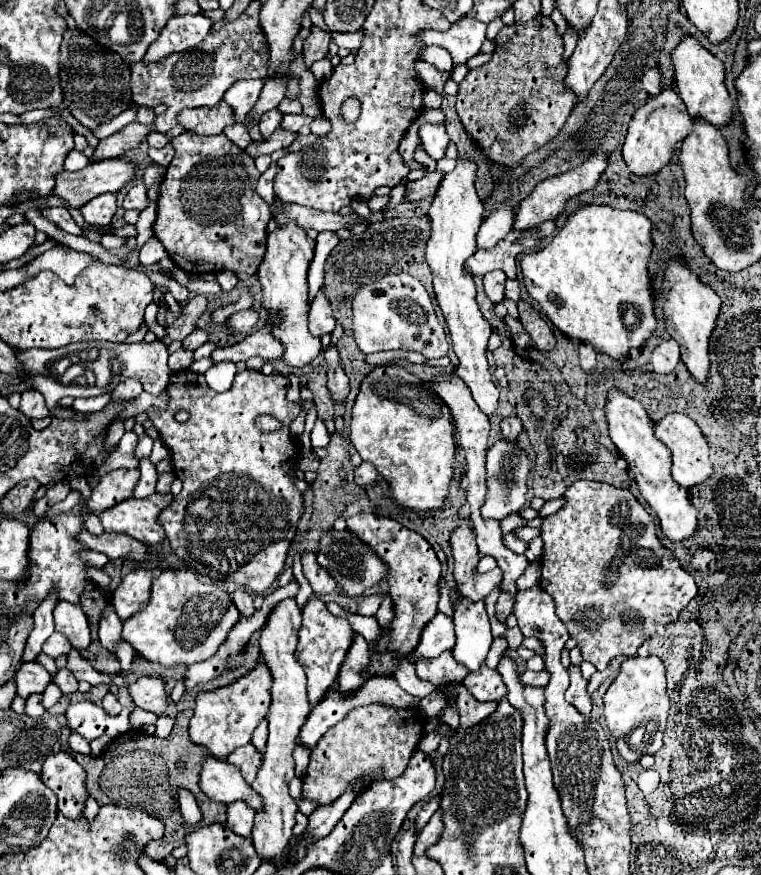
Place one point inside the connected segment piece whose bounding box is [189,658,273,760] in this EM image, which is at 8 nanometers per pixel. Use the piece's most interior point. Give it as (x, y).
(224, 719)

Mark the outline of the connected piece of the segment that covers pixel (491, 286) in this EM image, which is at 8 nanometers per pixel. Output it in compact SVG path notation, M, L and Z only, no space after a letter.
M489 272L489 274L483 276L485 294L493 304L503 302L503 298L505 298L505 280L507 280L507 276L503 272Z

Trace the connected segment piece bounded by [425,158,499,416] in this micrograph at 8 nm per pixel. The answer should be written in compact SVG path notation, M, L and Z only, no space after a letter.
M465 158L465 160L457 160L455 170L443 176L433 196L433 204L429 208L431 238L427 242L425 260L433 270L433 290L437 294L437 304L443 310L443 316L451 332L453 350L459 358L459 368L455 370L455 374L469 386L479 408L487 416L491 416L499 402L499 390L495 386L495 380L489 372L487 358L485 358L487 340L491 336L491 324L483 318L475 302L473 278L463 270L465 260L477 250L475 236L483 222L483 204L477 198L475 188L473 188L475 174L477 174L477 164Z

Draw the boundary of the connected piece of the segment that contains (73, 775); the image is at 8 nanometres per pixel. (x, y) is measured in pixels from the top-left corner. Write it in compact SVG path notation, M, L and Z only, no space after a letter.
M57 752L43 762L41 780L55 792L59 810L67 818L79 818L83 814L83 802L87 796L85 770L75 762L69 752Z

